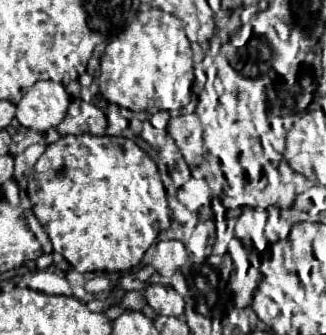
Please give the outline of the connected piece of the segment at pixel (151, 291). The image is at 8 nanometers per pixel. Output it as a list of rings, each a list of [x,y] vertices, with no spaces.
[[[150,284],[144,290],[144,298],[154,308],[156,314],[182,316],[182,312],[184,312],[184,296],[178,294],[174,288],[160,286],[160,284]]]

